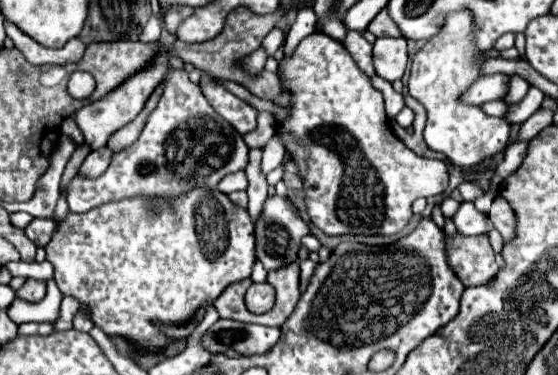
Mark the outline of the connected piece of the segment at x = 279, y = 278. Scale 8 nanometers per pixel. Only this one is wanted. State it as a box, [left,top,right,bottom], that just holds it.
[253,263,299,327]

